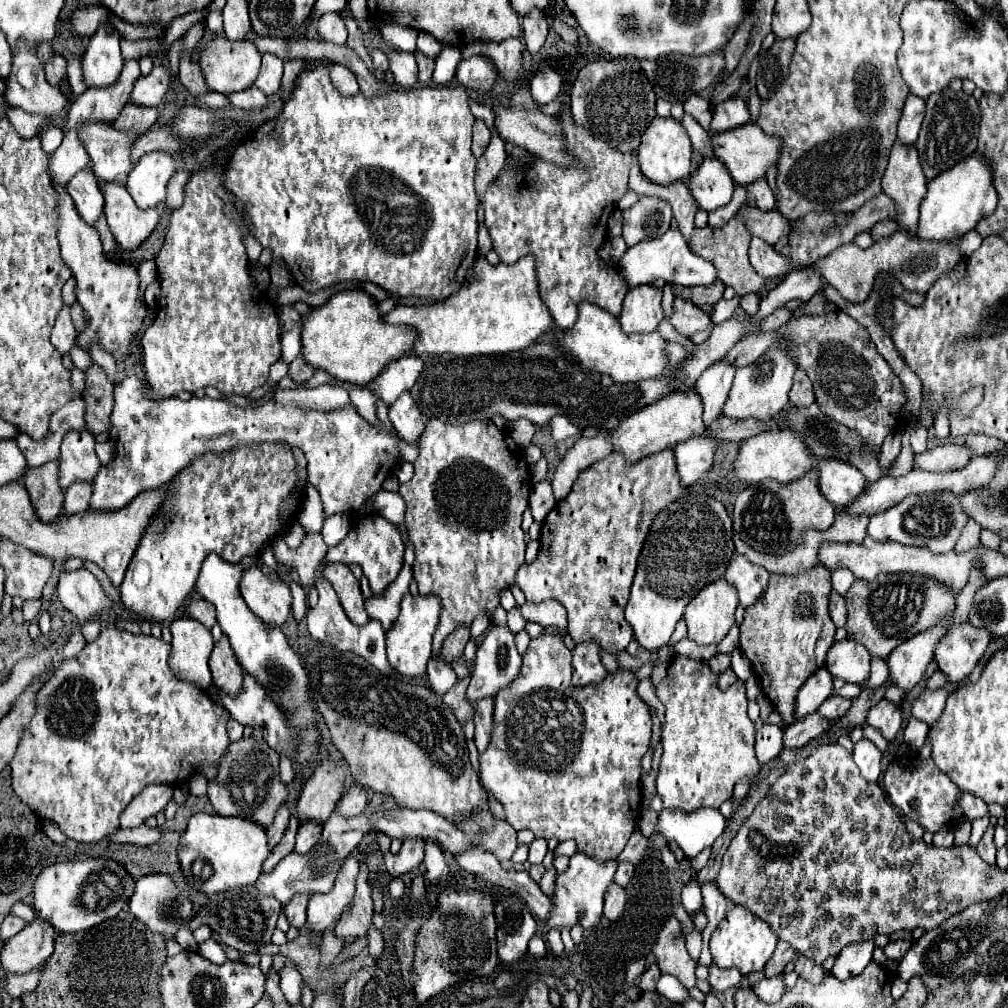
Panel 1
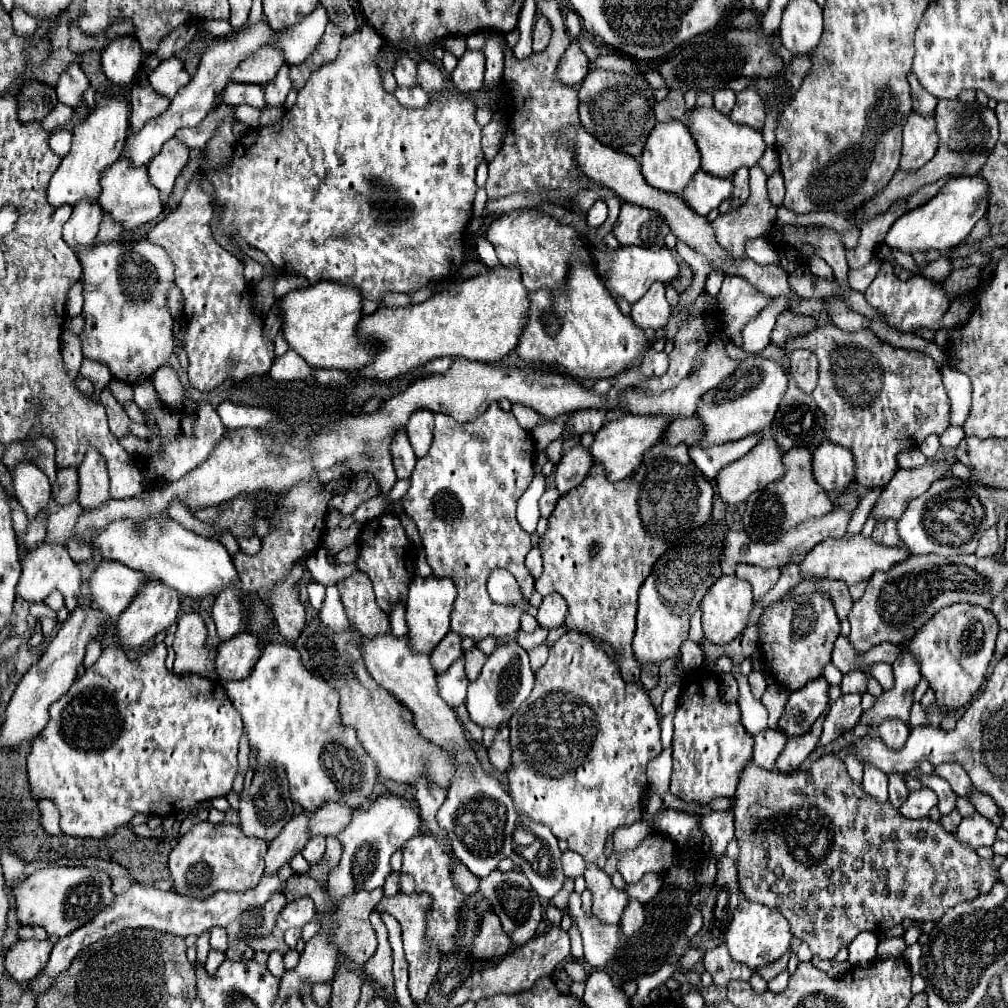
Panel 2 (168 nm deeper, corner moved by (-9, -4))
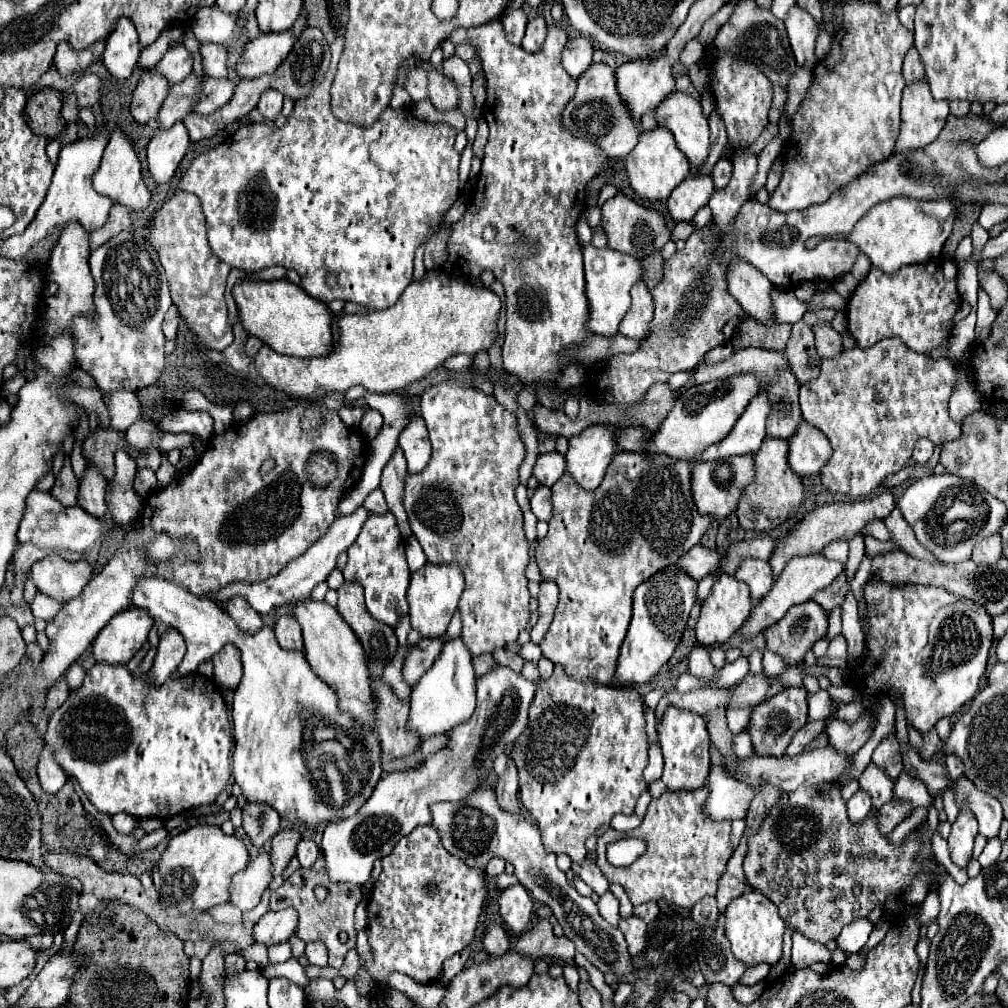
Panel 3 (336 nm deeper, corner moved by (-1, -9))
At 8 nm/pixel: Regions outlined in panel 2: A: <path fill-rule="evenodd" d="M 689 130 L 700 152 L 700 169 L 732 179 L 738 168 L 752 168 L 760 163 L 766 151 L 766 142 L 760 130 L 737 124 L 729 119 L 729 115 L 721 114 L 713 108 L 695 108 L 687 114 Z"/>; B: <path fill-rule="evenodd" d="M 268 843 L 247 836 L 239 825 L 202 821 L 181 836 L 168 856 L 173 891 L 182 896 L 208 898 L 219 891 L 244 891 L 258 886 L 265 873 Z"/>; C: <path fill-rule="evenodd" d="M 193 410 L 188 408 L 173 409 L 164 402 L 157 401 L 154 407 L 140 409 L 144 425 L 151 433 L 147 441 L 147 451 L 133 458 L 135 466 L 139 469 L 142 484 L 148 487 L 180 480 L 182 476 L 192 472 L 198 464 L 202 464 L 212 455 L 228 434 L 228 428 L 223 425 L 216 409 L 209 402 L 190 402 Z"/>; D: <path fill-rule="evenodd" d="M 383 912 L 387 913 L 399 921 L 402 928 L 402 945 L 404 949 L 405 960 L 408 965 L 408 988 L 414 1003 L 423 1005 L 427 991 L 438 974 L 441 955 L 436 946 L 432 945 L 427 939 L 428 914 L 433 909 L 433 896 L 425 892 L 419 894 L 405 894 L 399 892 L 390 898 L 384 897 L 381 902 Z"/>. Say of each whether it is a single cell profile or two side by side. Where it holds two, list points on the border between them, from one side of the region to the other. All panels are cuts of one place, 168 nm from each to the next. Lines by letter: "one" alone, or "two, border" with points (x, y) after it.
A: one
B: one
C: one
D: one

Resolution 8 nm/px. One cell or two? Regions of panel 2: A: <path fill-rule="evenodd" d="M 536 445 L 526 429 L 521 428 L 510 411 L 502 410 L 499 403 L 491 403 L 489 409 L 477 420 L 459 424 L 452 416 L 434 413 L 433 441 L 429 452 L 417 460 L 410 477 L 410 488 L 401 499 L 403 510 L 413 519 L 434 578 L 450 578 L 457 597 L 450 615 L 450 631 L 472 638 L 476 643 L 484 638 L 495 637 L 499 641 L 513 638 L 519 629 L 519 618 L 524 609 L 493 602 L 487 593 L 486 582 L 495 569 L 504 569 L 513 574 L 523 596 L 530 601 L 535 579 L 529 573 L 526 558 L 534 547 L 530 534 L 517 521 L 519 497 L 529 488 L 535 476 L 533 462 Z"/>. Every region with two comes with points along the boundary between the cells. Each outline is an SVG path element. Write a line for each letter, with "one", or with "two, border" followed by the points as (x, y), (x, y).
A: one

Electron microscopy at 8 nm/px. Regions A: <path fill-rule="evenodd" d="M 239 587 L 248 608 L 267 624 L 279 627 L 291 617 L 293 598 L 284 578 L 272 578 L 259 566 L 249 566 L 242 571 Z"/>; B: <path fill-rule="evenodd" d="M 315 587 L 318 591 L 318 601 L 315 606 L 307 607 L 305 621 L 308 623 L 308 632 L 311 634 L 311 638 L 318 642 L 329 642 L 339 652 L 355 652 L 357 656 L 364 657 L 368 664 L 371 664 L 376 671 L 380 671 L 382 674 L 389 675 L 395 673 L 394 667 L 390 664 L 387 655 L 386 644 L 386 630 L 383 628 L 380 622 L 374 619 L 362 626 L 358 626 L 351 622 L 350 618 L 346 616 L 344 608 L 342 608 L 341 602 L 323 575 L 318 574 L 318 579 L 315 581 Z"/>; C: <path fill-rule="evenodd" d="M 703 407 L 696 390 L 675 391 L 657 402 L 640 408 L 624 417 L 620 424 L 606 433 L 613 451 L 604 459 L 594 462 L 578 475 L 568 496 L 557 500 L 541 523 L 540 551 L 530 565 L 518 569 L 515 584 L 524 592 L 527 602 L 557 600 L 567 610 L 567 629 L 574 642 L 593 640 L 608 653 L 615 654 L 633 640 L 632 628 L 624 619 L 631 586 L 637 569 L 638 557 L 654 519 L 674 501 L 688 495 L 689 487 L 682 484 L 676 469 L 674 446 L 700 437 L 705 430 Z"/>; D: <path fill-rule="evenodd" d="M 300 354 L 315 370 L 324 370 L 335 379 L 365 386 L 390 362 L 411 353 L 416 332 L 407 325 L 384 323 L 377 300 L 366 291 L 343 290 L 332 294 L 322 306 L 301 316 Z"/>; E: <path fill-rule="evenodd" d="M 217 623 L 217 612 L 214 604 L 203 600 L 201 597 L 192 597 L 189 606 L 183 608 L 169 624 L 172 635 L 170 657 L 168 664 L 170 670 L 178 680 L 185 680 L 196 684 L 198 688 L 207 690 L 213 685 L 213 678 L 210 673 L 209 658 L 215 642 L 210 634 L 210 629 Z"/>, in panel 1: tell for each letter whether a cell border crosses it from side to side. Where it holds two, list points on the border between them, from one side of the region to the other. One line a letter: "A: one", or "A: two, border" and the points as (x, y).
A: one
B: one
C: two, border (672, 448), (666, 447), (634, 462), (629, 462), (621, 454), (613, 451)
D: one
E: two, border (181, 613), (197, 619), (209, 629)

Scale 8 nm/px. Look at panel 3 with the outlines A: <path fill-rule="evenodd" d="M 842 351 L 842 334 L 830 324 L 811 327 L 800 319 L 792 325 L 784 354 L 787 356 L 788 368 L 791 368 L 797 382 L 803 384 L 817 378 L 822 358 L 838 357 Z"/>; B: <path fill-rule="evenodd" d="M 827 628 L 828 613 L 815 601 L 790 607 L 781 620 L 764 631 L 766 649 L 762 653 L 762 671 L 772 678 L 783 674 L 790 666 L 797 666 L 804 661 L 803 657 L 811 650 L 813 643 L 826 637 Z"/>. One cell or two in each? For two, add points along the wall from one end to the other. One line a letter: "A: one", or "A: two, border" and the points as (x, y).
A: two, border (812, 327), (814, 346), (821, 358)
B: two, border (766, 649), (778, 653), (789, 666)

